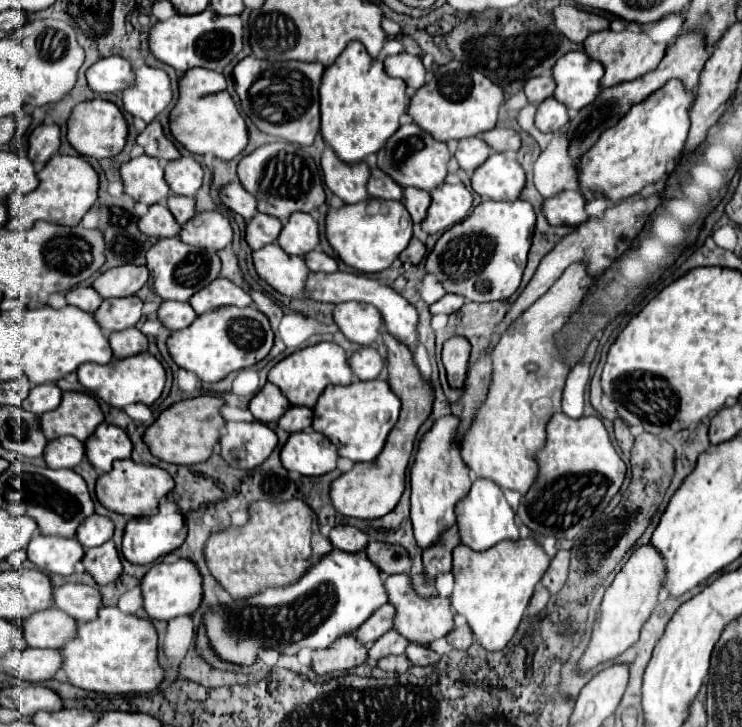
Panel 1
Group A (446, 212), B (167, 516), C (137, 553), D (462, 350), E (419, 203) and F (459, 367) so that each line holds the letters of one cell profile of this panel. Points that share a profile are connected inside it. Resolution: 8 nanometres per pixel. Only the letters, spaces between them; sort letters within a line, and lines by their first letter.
A
B C
D F
E

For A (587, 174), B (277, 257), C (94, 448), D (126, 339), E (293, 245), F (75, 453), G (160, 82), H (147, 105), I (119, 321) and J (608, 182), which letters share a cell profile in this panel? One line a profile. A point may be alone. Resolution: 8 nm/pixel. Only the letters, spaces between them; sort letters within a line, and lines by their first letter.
A J
B
C
D
E
F
G H
I

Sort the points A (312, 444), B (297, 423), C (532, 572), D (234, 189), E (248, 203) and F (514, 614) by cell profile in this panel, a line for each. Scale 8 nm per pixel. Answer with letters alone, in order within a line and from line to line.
A
B
C F
D E

